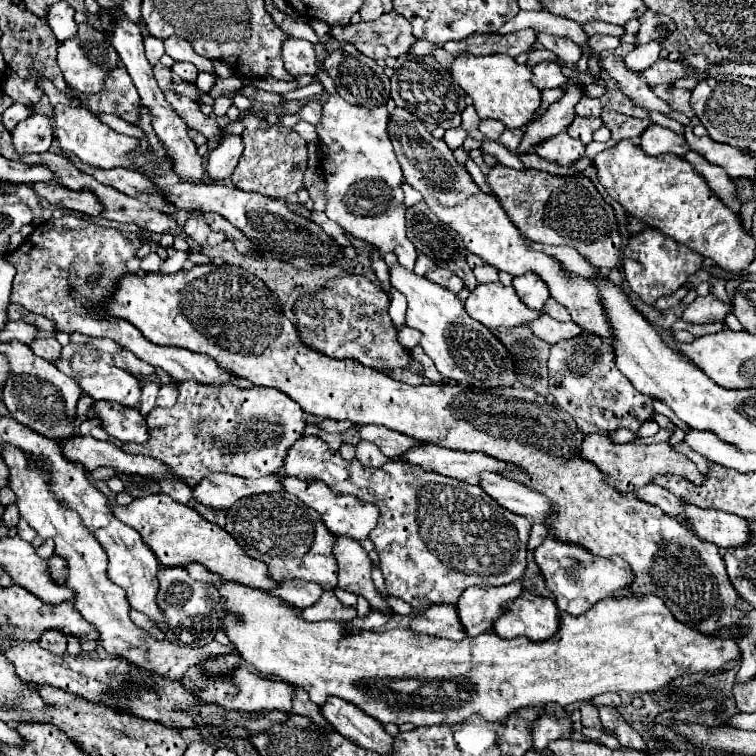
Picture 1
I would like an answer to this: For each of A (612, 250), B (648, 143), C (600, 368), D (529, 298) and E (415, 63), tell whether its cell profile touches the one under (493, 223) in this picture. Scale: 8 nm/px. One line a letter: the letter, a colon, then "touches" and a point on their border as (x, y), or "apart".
A: touches (509, 217)
B: apart
C: touches (596, 335)
D: touches (541, 280)
E: touches (411, 113)

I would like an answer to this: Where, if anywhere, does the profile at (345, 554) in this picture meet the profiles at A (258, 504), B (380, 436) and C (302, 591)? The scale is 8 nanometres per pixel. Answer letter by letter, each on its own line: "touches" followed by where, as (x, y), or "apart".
A: touches (336, 561)
B: apart
C: apart

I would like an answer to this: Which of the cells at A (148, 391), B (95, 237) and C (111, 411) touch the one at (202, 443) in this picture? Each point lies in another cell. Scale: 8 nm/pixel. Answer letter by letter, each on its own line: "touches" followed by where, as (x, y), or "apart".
A: touches (150, 411)
B: touches (213, 385)
C: touches (146, 440)

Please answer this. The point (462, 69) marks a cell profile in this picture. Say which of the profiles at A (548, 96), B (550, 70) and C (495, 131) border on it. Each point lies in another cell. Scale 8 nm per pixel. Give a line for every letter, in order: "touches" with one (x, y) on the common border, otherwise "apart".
A: touches (540, 103)
B: touches (532, 82)
C: touches (496, 119)

